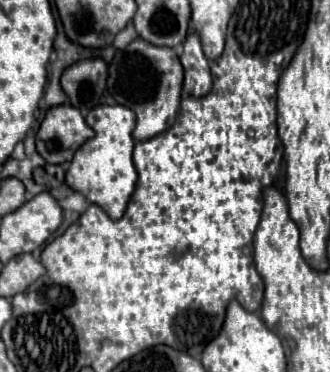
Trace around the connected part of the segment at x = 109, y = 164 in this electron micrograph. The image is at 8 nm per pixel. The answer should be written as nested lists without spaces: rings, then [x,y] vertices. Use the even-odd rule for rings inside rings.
[[[98,105],[86,115],[86,123],[94,129],[94,137],[88,139],[72,157],[66,173],[66,185],[82,193],[90,203],[100,205],[108,217],[120,219],[128,205],[128,199],[138,181],[136,167],[132,163],[132,129],[136,115],[124,105]]]

